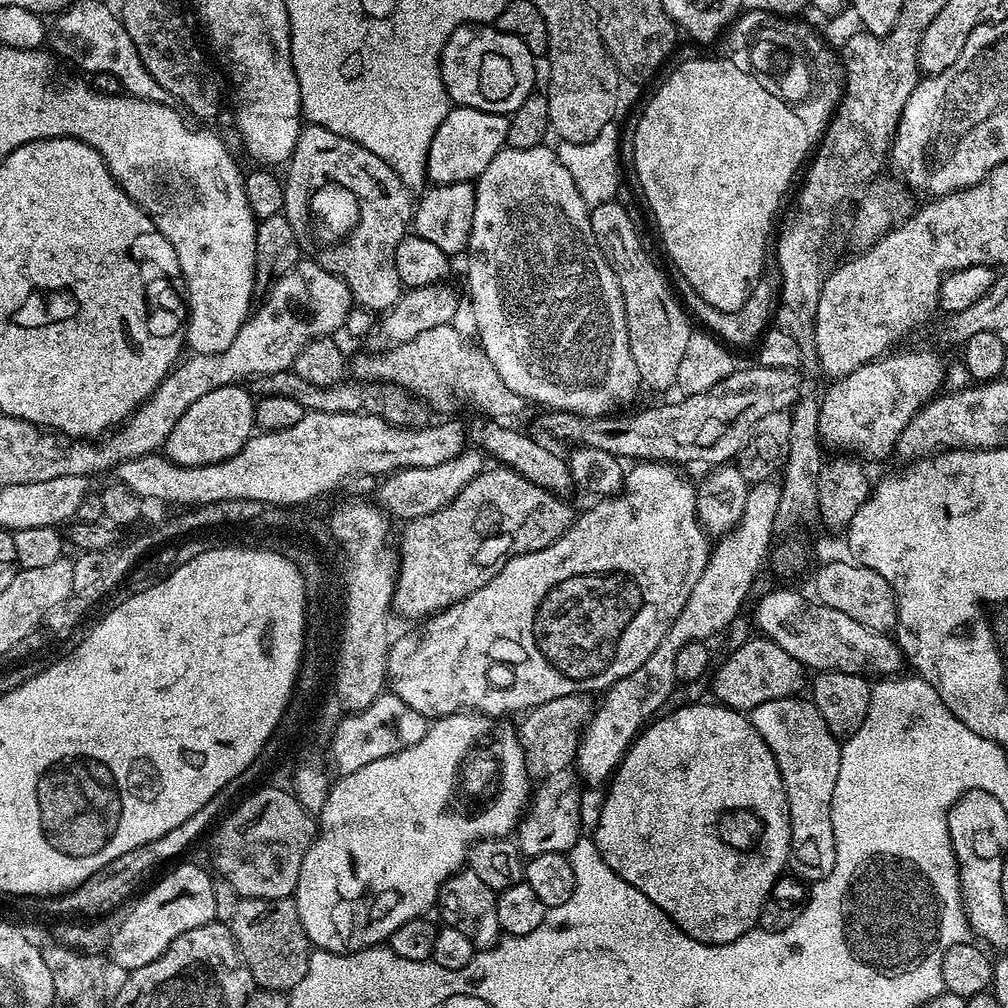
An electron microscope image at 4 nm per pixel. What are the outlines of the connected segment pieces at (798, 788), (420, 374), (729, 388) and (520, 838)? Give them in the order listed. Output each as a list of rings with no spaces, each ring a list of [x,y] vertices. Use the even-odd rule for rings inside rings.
[[[794,695],[762,702],[752,708],[750,719],[770,754],[774,754],[782,774],[792,831],[788,851],[790,872],[807,882],[815,882],[834,870],[836,847],[832,803],[834,786],[838,783],[838,766],[842,766],[842,744],[830,734],[826,721],[818,714],[811,699],[800,699],[799,695]]]
[[[452,324],[434,326],[434,330],[422,330],[418,338],[410,338],[405,344],[393,344],[391,348],[373,355],[376,357],[365,366],[364,372],[376,380],[384,380],[376,382],[395,385],[408,394],[415,394],[433,409],[450,407],[452,388],[457,388],[478,411],[485,412],[485,417],[504,422],[507,416],[518,415],[526,408],[526,401],[502,382],[498,370],[494,370],[494,362],[486,358],[484,349],[472,344],[466,342],[463,334]]]
[[[753,364],[748,368],[744,366],[737,368],[726,379],[722,382],[718,382],[718,385],[712,386],[710,390],[700,391],[698,394],[684,396],[679,398],[676,402],[670,402],[662,406],[652,406],[646,409],[643,413],[636,413],[628,422],[626,426],[620,428],[614,428],[614,420],[600,418],[596,416],[584,416],[581,418],[579,423],[579,437],[580,444],[583,446],[598,448],[598,450],[605,450],[608,453],[612,453],[613,456],[619,458],[626,458],[630,456],[632,460],[645,460],[648,462],[673,462],[676,464],[683,464],[682,462],[696,462],[698,464],[710,464],[708,466],[719,466],[729,463],[732,459],[735,459],[739,455],[742,446],[748,441],[750,430],[754,428],[754,423],[758,422],[759,419],[766,417],[768,414],[789,411],[802,395],[802,380],[800,378],[801,373],[792,368],[781,370],[777,367],[762,367],[759,364]]]
[[[569,768],[555,771],[543,777],[537,790],[533,791],[529,807],[517,825],[516,844],[521,853],[528,858],[538,854],[567,853],[580,839],[582,832],[582,800],[580,780]]]

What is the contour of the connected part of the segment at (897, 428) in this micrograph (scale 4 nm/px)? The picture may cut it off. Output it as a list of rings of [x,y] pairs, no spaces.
[[[932,348],[885,354],[850,374],[839,377],[824,400],[819,401],[820,438],[832,450],[851,454],[861,461],[884,460],[893,455],[902,430],[945,383],[946,360]]]

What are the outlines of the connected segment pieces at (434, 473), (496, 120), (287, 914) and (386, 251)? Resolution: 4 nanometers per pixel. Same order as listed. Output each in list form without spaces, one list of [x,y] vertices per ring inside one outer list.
[[[480,450],[475,451],[462,451],[438,466],[397,468],[395,472],[383,479],[385,480],[384,485],[376,492],[377,498],[375,497],[375,499],[378,501],[379,507],[389,517],[395,518],[397,516],[400,522],[407,522],[446,507],[478,473],[485,471],[485,453]]]
[[[449,107],[442,126],[434,134],[428,151],[428,180],[437,184],[467,184],[475,182],[494,162],[501,148],[508,143],[509,117],[503,112],[487,112],[473,108]]]
[[[240,898],[235,907],[234,918],[231,920],[230,927],[236,948],[244,960],[244,965],[250,970],[252,983],[257,989],[265,988],[271,992],[287,994],[292,991],[294,986],[298,986],[298,982],[302,982],[302,978],[306,978],[310,945],[306,930],[298,918],[295,899]]]
[[[308,124],[301,127],[300,137],[292,151],[292,159],[287,161],[288,176],[283,177],[284,181],[284,210],[283,215],[290,222],[290,226],[294,230],[294,234],[300,243],[301,253],[305,257],[315,260],[318,266],[322,266],[326,270],[330,270],[338,278],[342,278],[342,282],[346,282],[346,286],[350,290],[353,301],[357,305],[360,304],[364,308],[369,308],[375,314],[383,314],[389,308],[393,308],[396,301],[402,295],[402,285],[399,280],[398,271],[395,269],[394,254],[396,243],[405,236],[409,231],[410,225],[414,220],[414,200],[411,200],[410,190],[402,182],[402,178],[390,166],[386,166],[386,162],[382,162],[382,158],[378,158],[378,154],[370,154],[370,150],[366,150],[358,142],[347,140],[342,134],[334,134],[330,130],[326,130],[317,124]]]

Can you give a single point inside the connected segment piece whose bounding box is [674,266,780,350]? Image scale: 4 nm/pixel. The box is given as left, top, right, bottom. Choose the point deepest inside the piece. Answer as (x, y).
(739, 329)

